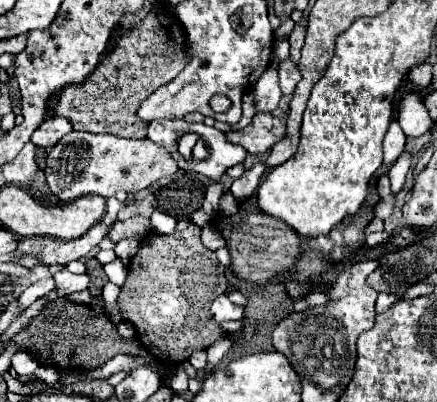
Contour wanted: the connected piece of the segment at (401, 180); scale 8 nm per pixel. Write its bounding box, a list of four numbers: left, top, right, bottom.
[389,154,411,194]

